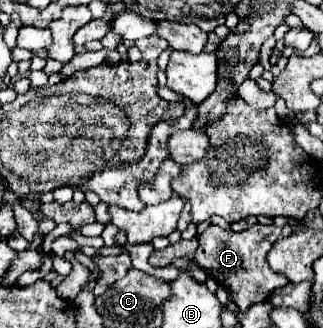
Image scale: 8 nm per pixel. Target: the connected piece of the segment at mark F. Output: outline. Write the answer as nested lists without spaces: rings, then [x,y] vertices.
[[[257,223],[251,229],[241,231],[241,233],[235,233],[231,229],[221,229],[217,225],[209,225],[209,229],[197,237],[199,249],[195,251],[195,261],[201,269],[209,271],[211,277],[215,277],[219,283],[223,283],[231,291],[233,301],[239,309],[247,309],[253,303],[265,301],[265,297],[269,293],[273,293],[275,289],[281,289],[289,283],[287,277],[273,273],[267,265],[267,259],[265,259],[265,255],[273,247],[273,243],[279,237],[287,237],[287,235],[291,235],[289,225],[279,229],[275,225],[263,227]]]

